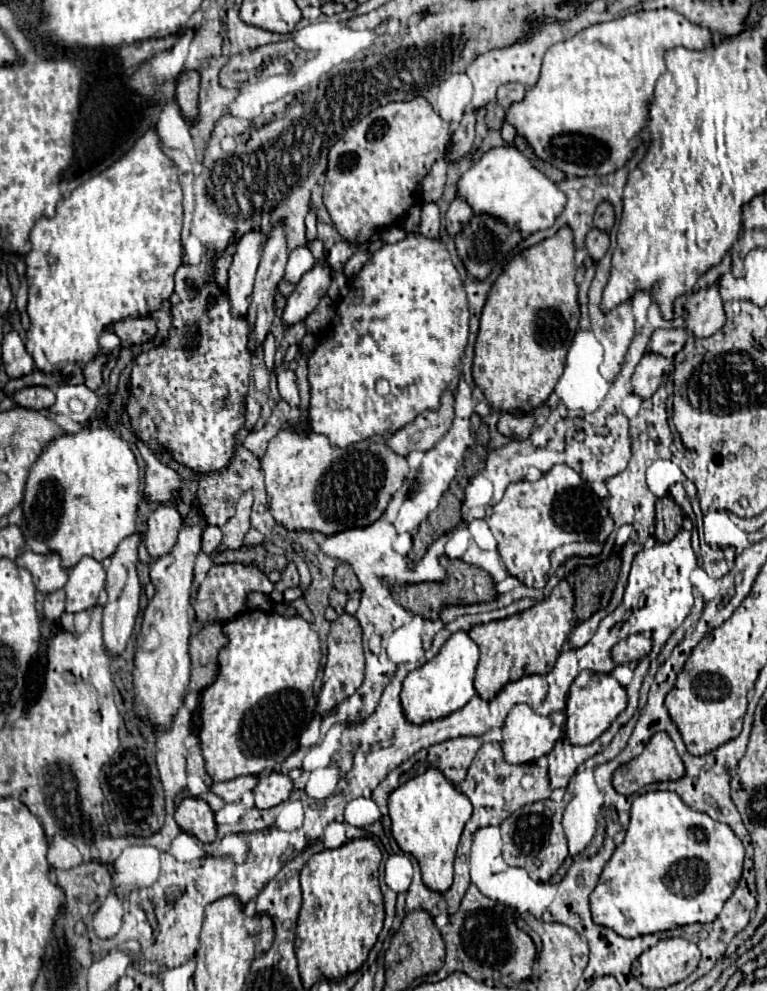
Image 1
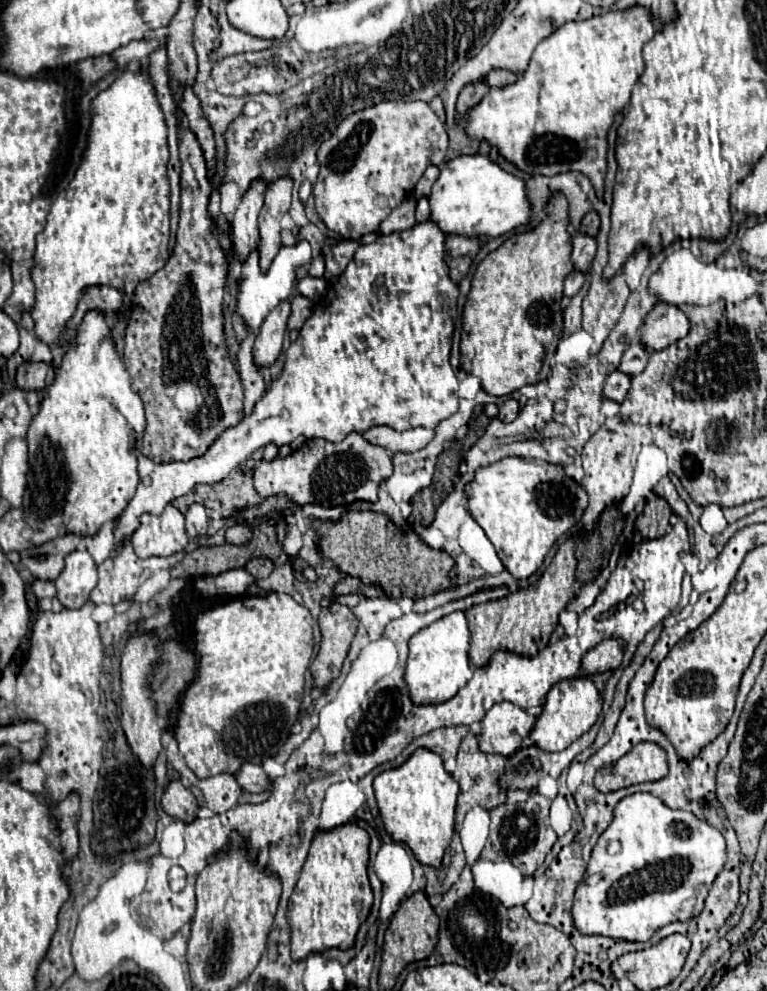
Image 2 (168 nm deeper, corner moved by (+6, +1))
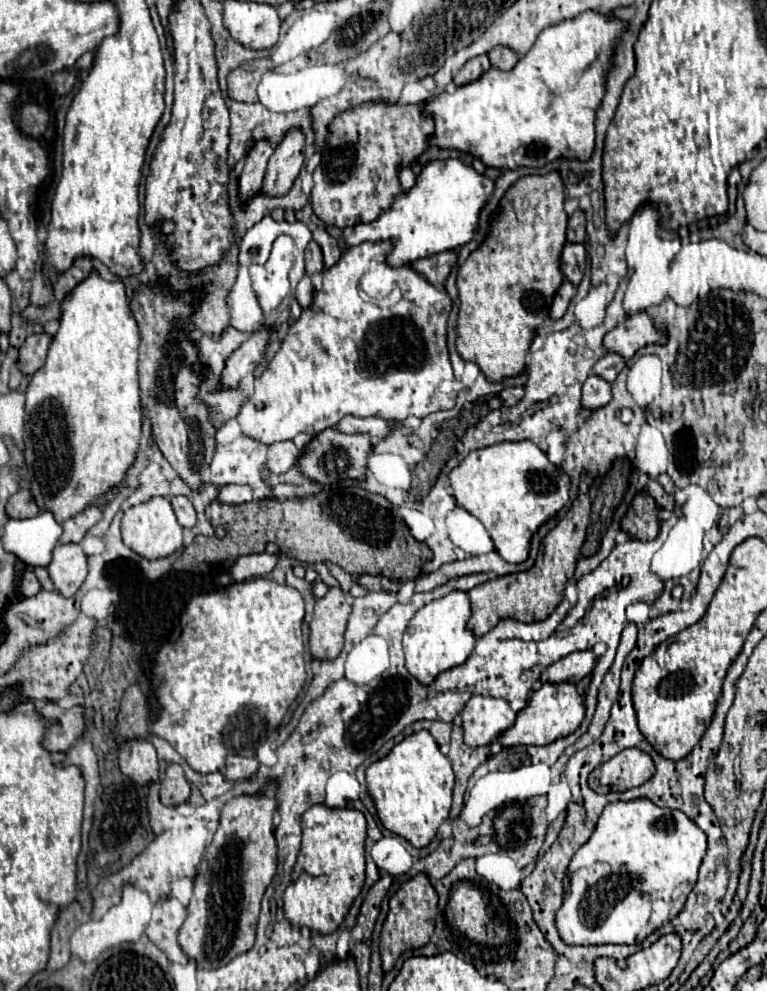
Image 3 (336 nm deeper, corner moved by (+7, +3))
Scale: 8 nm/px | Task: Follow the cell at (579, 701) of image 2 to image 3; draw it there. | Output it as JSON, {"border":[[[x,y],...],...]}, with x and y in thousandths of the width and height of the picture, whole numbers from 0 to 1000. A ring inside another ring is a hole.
{"border":[[[711,689],[705,695],[698,695],[692,699],[684,715],[679,715],[674,719],[671,730],[648,744],[648,750],[653,750],[656,754],[716,752],[721,748],[726,748],[729,744],[747,740],[757,732],[760,721],[763,721],[760,701],[752,699],[750,691],[744,691],[744,689]]]}

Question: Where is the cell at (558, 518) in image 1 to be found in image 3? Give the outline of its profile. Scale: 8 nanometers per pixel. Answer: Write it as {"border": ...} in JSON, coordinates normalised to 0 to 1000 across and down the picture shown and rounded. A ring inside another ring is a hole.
{"border":[[[690,443],[619,453],[583,481],[596,508],[632,530],[648,558],[664,568],[690,562],[692,542],[703,530],[742,506],[742,481]]]}

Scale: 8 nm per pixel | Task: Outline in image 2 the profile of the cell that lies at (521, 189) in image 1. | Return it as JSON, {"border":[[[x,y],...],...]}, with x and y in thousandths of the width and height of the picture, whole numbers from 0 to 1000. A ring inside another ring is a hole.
{"border":[[[602,156],[579,166],[574,173],[571,183],[563,189],[563,195],[558,199],[561,211],[563,211],[563,223],[574,227],[574,231],[584,237],[610,237],[610,239],[649,239],[654,235],[662,235],[678,227],[691,225],[694,221],[694,207],[688,203],[686,183],[657,173],[649,164],[644,164],[636,156]]]}

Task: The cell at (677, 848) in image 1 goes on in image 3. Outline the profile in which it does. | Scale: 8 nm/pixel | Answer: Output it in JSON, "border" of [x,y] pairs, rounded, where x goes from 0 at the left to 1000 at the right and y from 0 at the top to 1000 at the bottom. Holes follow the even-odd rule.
{"border":[[[846,806],[794,810],[781,822],[771,847],[755,855],[739,875],[737,885],[742,887],[734,895],[734,913],[724,923],[729,946],[737,954],[836,952],[844,943],[885,923],[898,899],[904,897],[904,891],[909,889],[909,879],[914,867],[919,865],[919,855],[919,841],[888,818],[857,814]]]}

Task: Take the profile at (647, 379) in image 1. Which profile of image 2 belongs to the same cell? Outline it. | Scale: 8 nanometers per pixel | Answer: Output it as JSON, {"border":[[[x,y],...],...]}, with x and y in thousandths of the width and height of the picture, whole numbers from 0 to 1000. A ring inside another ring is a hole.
{"border":[[[801,374],[795,380],[790,380],[787,388],[787,401],[811,407],[819,401],[819,395],[824,391],[824,380],[811,374]]]}

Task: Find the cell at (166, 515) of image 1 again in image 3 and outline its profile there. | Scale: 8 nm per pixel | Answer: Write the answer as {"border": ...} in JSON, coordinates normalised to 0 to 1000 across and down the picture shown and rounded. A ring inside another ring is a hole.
{"border":[[[199,502],[179,512],[166,514],[158,524],[158,540],[160,540],[160,548],[168,554],[173,554],[176,558],[192,564],[218,562],[239,552],[239,532],[231,528],[231,522],[226,520],[226,512],[215,502]]]}

